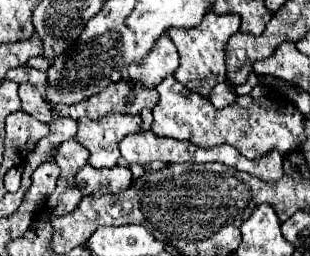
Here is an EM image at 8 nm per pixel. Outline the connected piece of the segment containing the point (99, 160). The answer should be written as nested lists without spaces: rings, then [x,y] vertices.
[[[108,114],[102,120],[80,118],[76,140],[88,148],[94,168],[112,168],[120,158],[118,142],[126,134],[140,132],[140,126],[142,118],[134,114]]]

